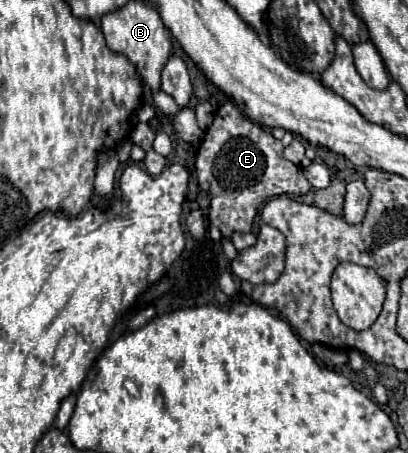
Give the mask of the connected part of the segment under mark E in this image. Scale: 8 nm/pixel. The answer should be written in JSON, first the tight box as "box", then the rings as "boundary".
{"box":[196,102,310,238],"boundary":[[[224,102],[206,130],[202,148],[196,158],[196,174],[200,188],[210,196],[208,220],[224,238],[232,232],[250,232],[258,206],[272,196],[302,196],[310,192],[310,184],[300,166],[284,158],[284,146],[264,126],[250,120],[234,102]]]}

